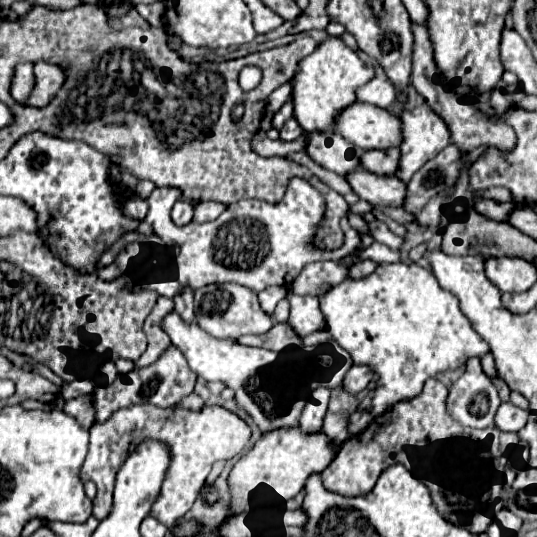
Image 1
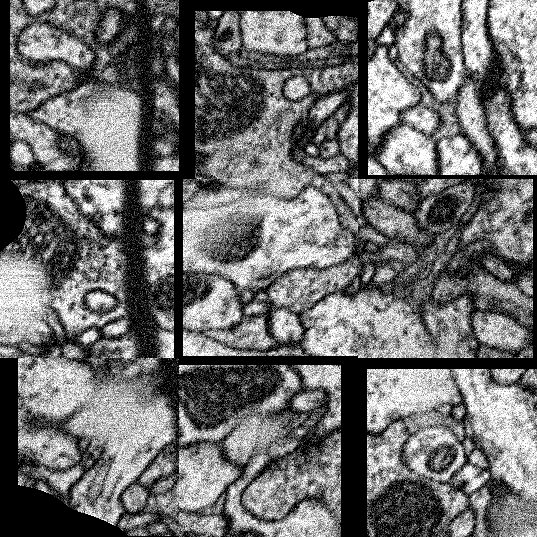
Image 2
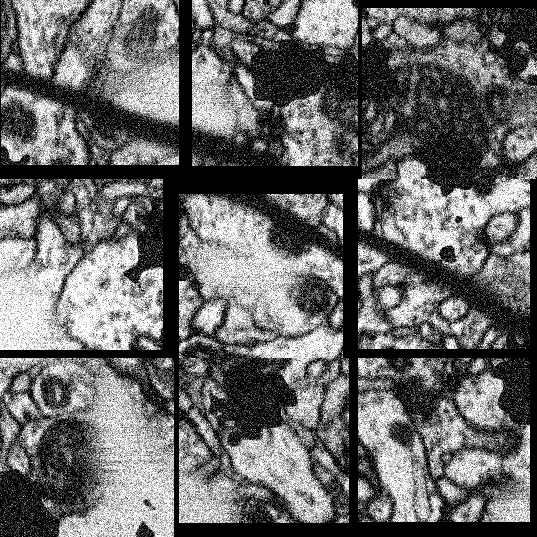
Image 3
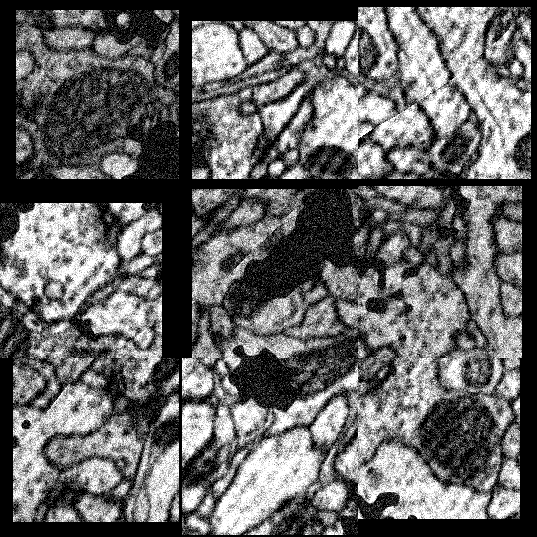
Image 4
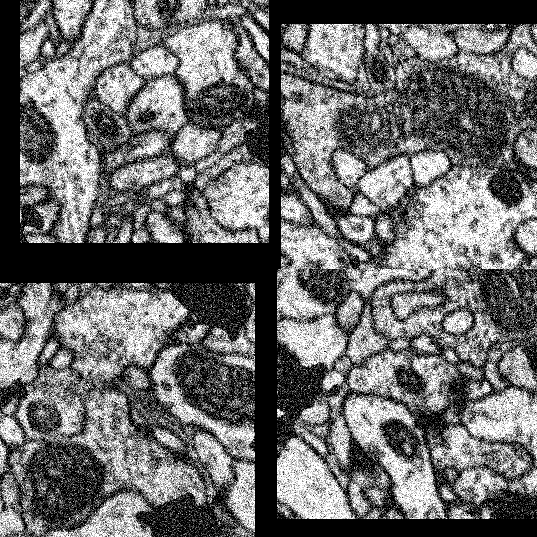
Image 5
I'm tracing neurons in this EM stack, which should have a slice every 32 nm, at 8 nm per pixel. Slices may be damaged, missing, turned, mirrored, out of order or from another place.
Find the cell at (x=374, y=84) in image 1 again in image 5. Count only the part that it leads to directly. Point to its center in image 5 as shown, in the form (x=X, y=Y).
(x=155, y=62)

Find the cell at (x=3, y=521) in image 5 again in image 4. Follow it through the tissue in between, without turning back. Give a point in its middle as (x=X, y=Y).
(x=510, y=477)

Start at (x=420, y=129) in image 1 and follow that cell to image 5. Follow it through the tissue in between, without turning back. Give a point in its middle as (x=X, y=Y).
(x=117, y=84)

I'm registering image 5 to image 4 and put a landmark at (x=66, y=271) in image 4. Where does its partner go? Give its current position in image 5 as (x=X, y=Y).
(x=449, y=257)

